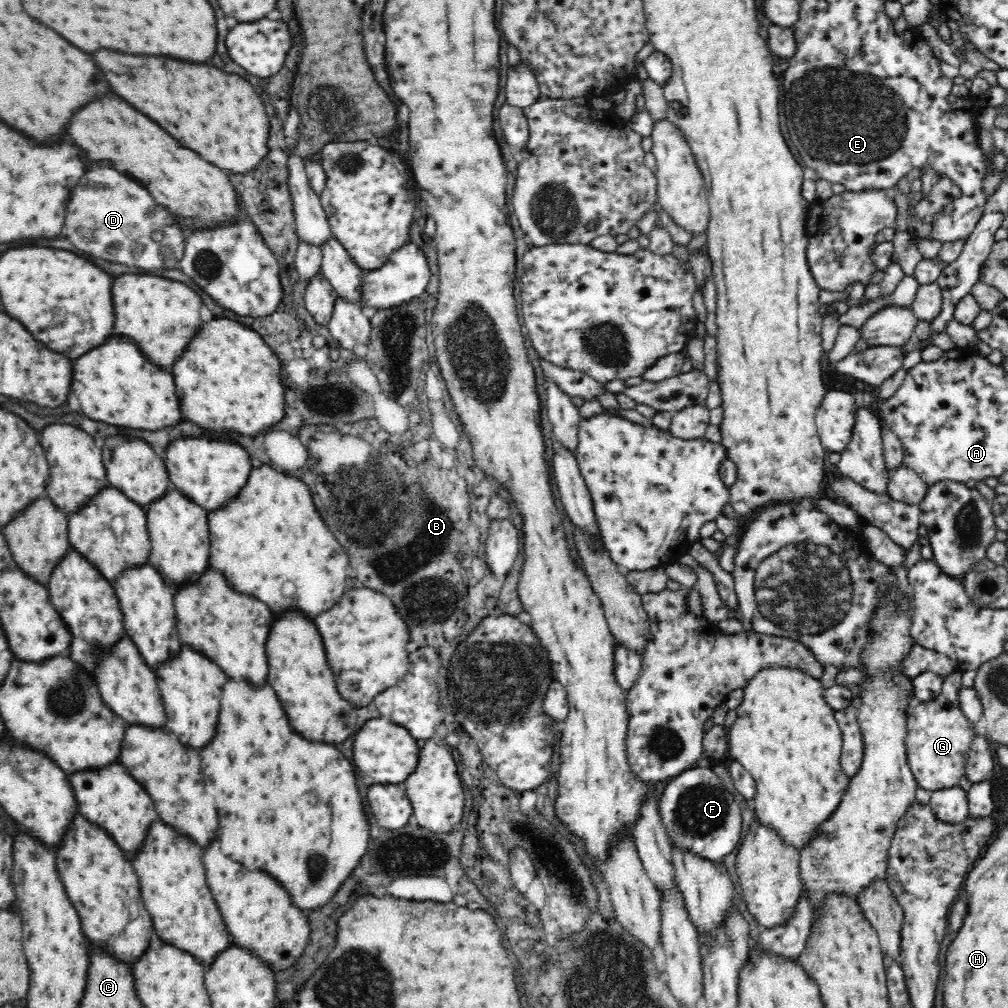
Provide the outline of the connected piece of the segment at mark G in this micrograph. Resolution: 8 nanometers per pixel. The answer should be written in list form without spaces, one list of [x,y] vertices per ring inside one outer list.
[[[960,672],[944,677],[942,692],[938,698],[916,702],[907,718],[907,760],[918,786],[926,790],[940,790],[956,786],[965,774],[968,752],[974,738],[974,725],[962,712],[959,690],[962,688]]]

